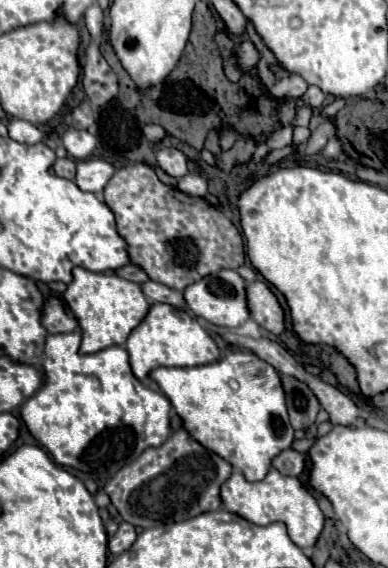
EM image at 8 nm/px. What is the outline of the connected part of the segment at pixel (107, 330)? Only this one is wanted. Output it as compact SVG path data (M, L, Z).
M81 266L73 268L73 282L67 286L63 300L71 308L73 316L79 320L83 332L79 348L81 354L95 354L111 346L123 346L129 334L145 320L151 308L139 284L125 280L115 272L99 274L99 272L89 272Z

